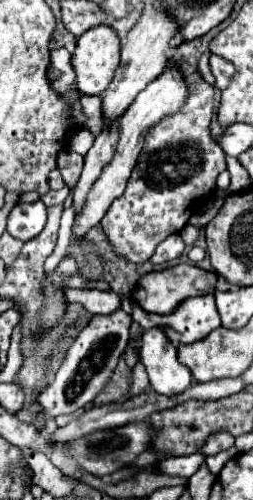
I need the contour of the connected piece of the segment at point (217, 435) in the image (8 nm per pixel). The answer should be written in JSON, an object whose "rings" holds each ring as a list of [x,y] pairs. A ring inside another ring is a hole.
{"rings":[[[220,430],[220,432],[214,432],[214,434],[210,434],[206,438],[206,442],[200,448],[200,452],[204,456],[212,456],[212,454],[218,454],[218,452],[230,448],[232,444],[234,444],[234,436],[230,432],[226,432],[226,430]]]}

